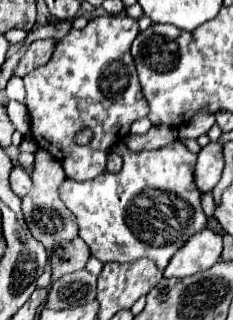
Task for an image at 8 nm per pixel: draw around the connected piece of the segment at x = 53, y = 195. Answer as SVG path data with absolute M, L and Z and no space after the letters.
M39 148L35 152L35 166L33 166L31 180L33 180L33 188L23 198L23 206L21 206L23 218L25 218L27 228L31 230L33 238L39 240L45 246L45 250L51 258L51 256L57 254L57 246L69 244L79 236L79 226L77 226L75 216L71 214L71 210L59 198L59 186L65 182L63 166L55 158L51 158L51 154L47 154L47 150Z

